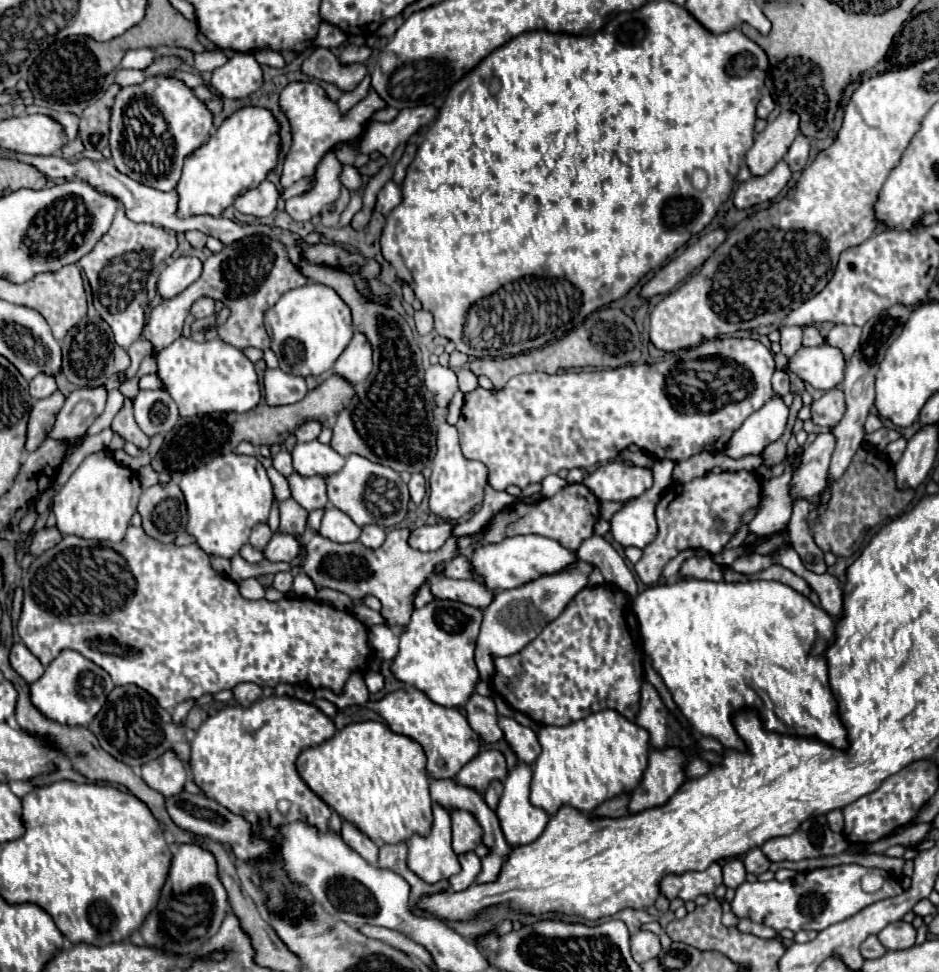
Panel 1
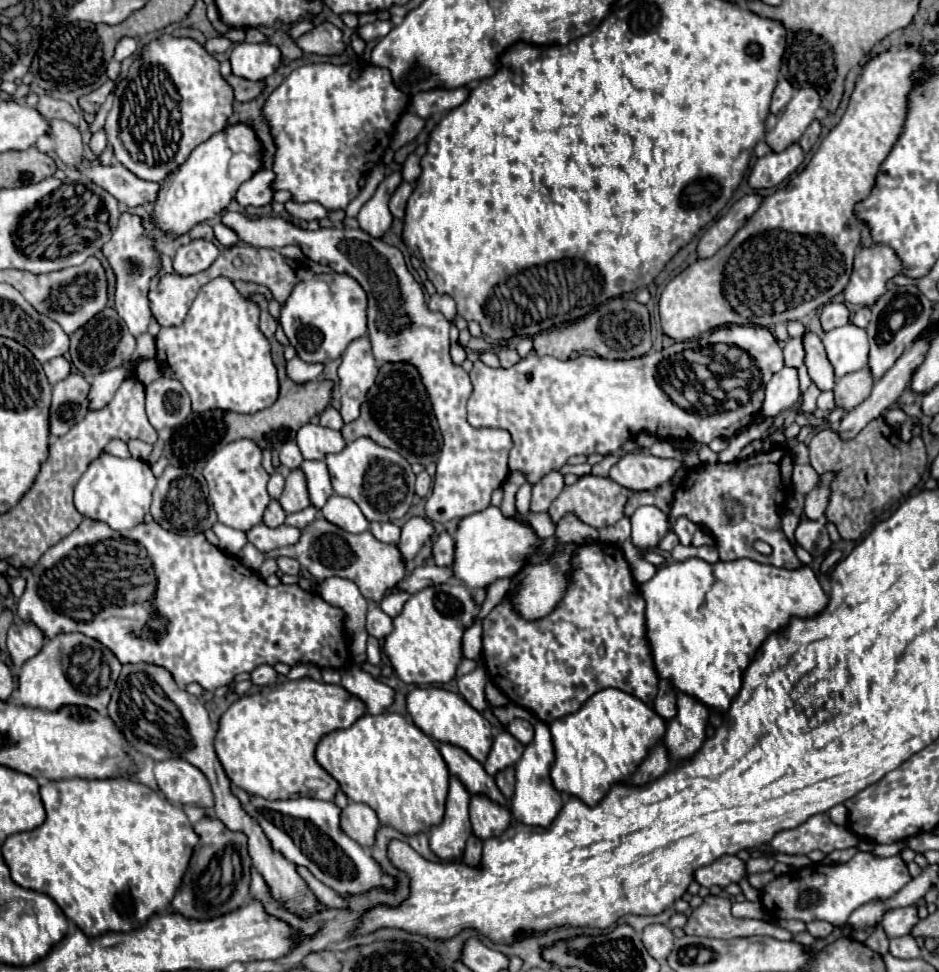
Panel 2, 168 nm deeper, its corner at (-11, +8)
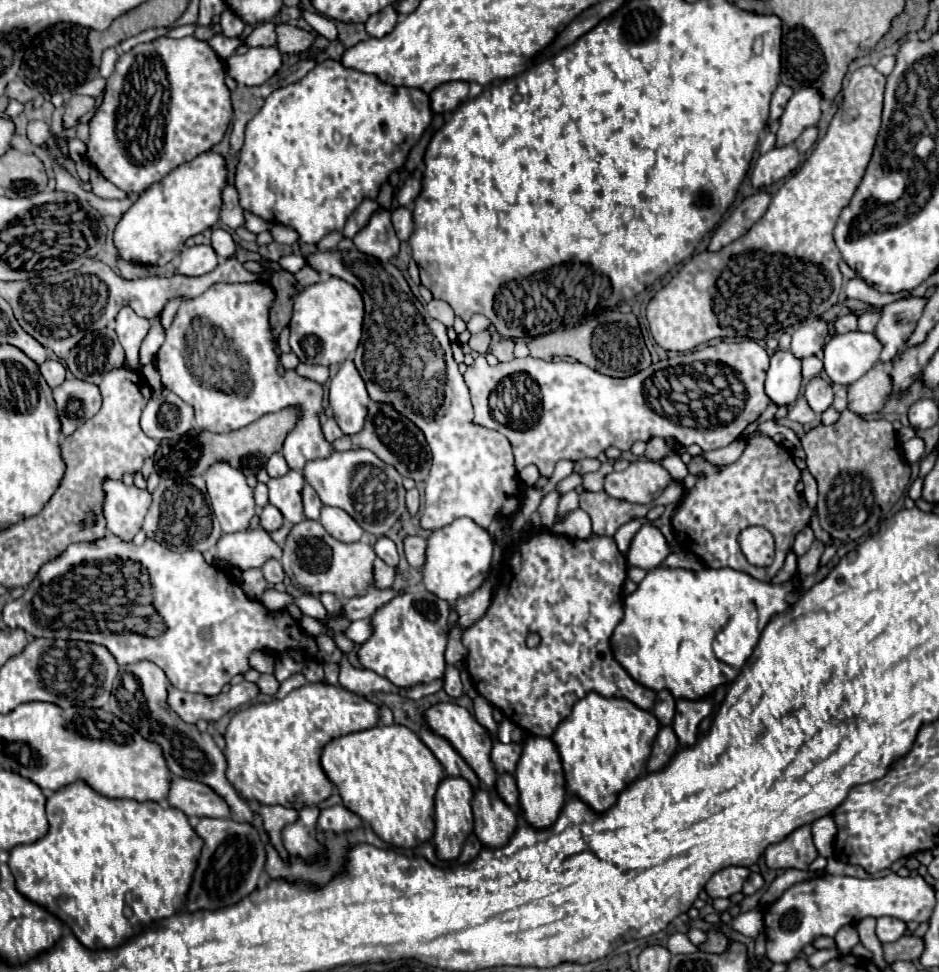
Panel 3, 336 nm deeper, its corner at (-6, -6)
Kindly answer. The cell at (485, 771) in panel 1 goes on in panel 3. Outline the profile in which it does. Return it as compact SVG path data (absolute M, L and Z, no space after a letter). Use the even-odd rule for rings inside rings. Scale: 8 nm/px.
M501 742L493 744L491 762L493 762L497 774L501 774L501 772L513 774L519 756L521 756L521 746L519 744L501 744Z

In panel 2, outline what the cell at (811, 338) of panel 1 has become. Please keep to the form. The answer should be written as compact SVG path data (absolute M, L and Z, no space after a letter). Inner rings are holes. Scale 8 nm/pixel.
M828 302L822 310L820 322L822 322L822 328L828 332L832 328L846 326L850 322L850 312L848 312L846 304L842 304L842 302Z

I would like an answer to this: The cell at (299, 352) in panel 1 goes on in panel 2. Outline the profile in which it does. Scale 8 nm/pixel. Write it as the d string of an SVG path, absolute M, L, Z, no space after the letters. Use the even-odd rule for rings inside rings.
M316 274L292 290L286 306L282 306L280 324L304 362L328 364L336 360L352 340L366 334L366 292L350 274Z

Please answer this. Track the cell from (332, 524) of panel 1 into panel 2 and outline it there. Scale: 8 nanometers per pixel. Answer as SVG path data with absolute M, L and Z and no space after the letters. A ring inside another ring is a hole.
M332 494L326 502L326 506L322 508L322 514L328 522L334 522L336 526L342 526L342 530L346 532L364 532L370 528L370 522L366 520L366 516L360 512L360 508L356 506L354 500Z

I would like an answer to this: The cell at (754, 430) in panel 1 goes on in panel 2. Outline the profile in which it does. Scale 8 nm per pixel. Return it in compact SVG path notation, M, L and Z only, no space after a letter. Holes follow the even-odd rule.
M784 366L766 384L766 400L762 406L762 414L764 416L776 416L776 414L788 410L798 398L800 398L798 370Z

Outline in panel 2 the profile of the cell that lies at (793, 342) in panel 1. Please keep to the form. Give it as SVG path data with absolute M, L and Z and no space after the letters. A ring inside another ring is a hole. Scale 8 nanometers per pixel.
M806 330L804 334L806 334L806 342L804 342L804 346L806 346L806 360L804 362L808 366L808 374L810 374L812 382L820 390L832 390L836 378L834 378L834 368L832 368L828 356L826 356L824 344L814 332Z

